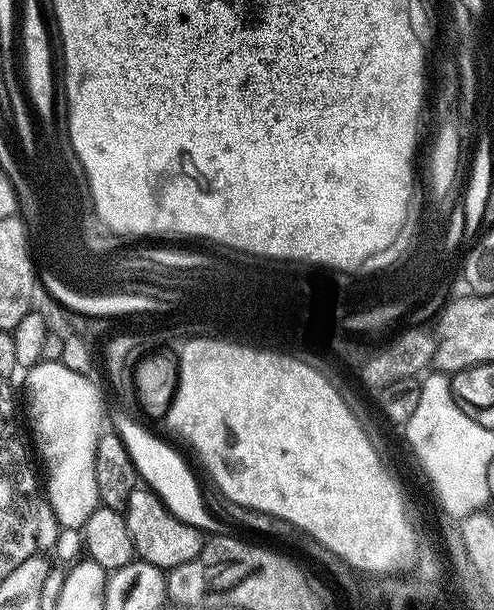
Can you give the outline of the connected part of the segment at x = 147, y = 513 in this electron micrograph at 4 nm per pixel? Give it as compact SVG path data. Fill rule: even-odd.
M136 487L130 492L124 516L135 554L158 569L169 571L180 567L180 563L188 563L188 559L194 559L202 550L203 534L188 523L181 522L150 488Z

